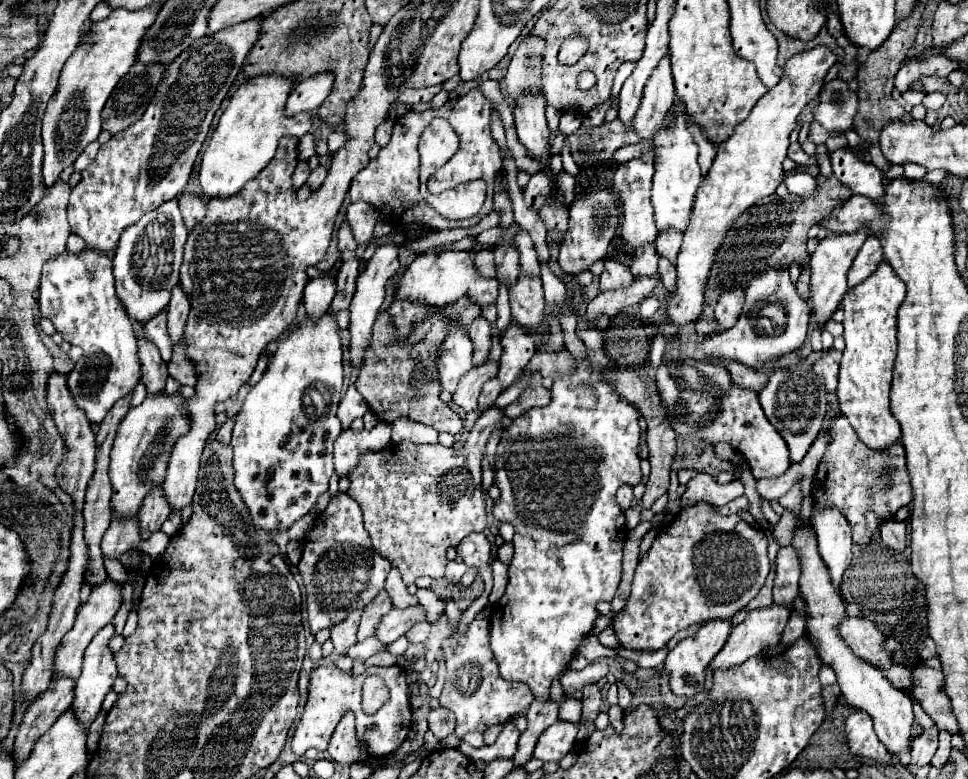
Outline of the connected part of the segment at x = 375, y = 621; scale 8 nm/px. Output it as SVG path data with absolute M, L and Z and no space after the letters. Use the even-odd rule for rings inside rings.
M388 594L376 596L376 600L370 602L370 604L362 610L362 620L360 620L360 628L358 628L358 642L366 640L368 636L374 636L380 620L382 620L382 616L388 614L392 608L394 608L394 606L390 606Z

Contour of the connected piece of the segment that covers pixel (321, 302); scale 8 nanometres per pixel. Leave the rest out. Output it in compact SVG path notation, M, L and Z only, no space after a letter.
M322 276L322 278L312 278L306 288L304 288L304 308L306 316L310 320L322 318L330 310L330 302L334 298L336 286L334 286L334 276Z

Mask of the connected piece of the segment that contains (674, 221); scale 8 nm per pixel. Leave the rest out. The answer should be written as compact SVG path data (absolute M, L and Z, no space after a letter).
M682 116L678 118L674 132L666 132L662 126L662 130L654 136L652 144L658 150L654 186L652 186L652 208L654 208L656 228L658 228L658 232L670 230L670 228L684 232L686 224L690 220L694 192L704 178L700 172L700 166L698 166L698 146L694 144L690 132L686 130Z

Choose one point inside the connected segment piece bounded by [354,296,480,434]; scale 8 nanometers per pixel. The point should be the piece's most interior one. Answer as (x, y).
(401, 380)

